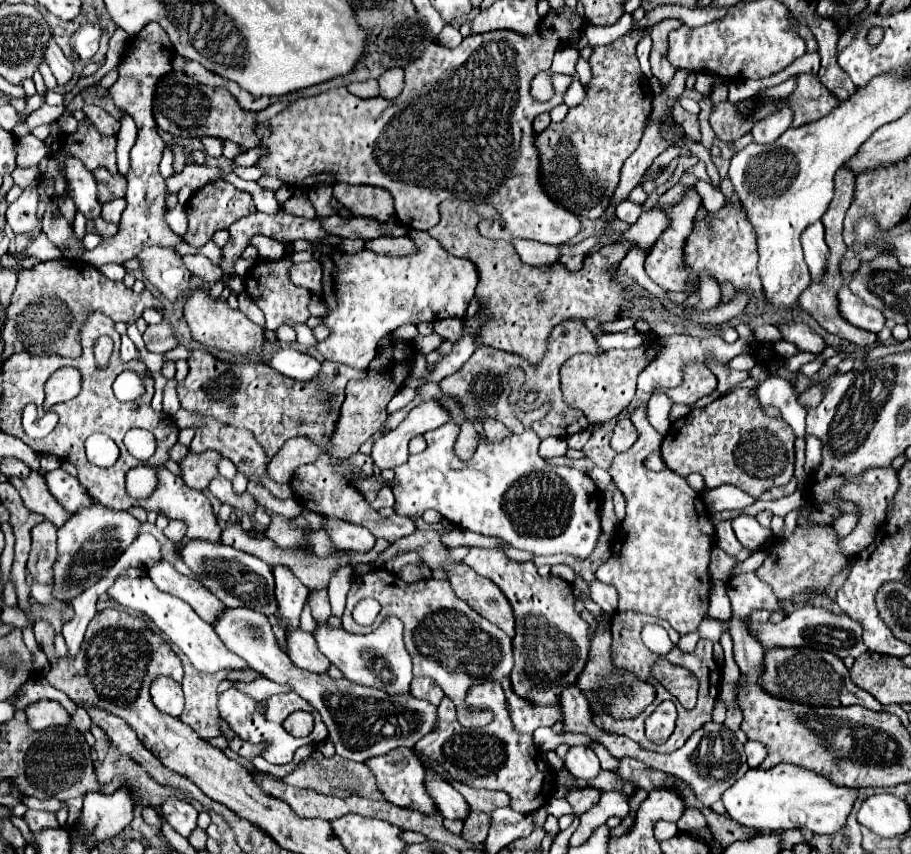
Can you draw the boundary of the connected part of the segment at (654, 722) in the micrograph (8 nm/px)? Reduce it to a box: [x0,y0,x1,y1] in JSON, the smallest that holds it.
[646,702,676,744]

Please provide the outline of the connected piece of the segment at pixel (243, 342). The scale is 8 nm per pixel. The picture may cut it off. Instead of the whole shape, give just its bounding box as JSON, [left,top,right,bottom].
[184,290,264,356]

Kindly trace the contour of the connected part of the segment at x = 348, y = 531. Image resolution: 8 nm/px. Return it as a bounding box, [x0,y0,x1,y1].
[326,518,376,554]

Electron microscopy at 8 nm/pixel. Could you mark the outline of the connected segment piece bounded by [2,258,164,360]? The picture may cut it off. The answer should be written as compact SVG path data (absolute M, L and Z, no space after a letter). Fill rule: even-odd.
M48 260L36 264L32 270L20 270L18 272L18 284L12 294L12 302L8 306L8 322L2 330L4 340L4 354L2 360L6 360L12 354L18 352L30 352L30 354L60 354L64 358L80 358L82 346L80 346L80 328L84 320L92 312L102 312L114 322L136 322L146 308L156 308L160 314L164 314L162 300L156 300L150 290L144 290L142 294L134 294L130 288L126 288L122 282L108 280L100 270L94 266L84 266L82 260Z

